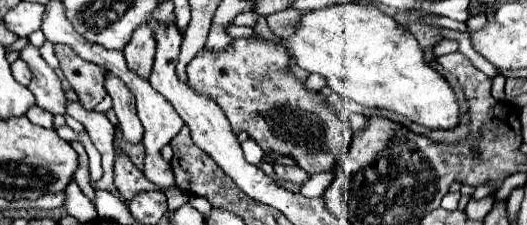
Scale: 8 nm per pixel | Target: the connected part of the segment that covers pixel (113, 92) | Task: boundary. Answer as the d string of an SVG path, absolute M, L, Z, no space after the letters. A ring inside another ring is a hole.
M108 73L106 77L106 87L110 97L114 99L114 113L118 119L118 125L122 129L122 135L126 141L130 143L140 143L144 137L144 127L136 115L136 105L134 105L134 95L132 91L128 91L128 87L124 87L124 83Z

